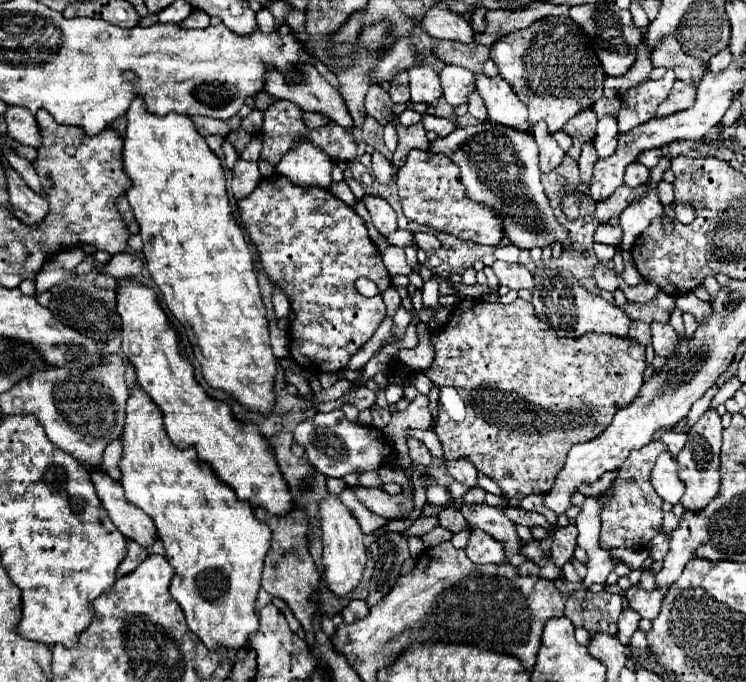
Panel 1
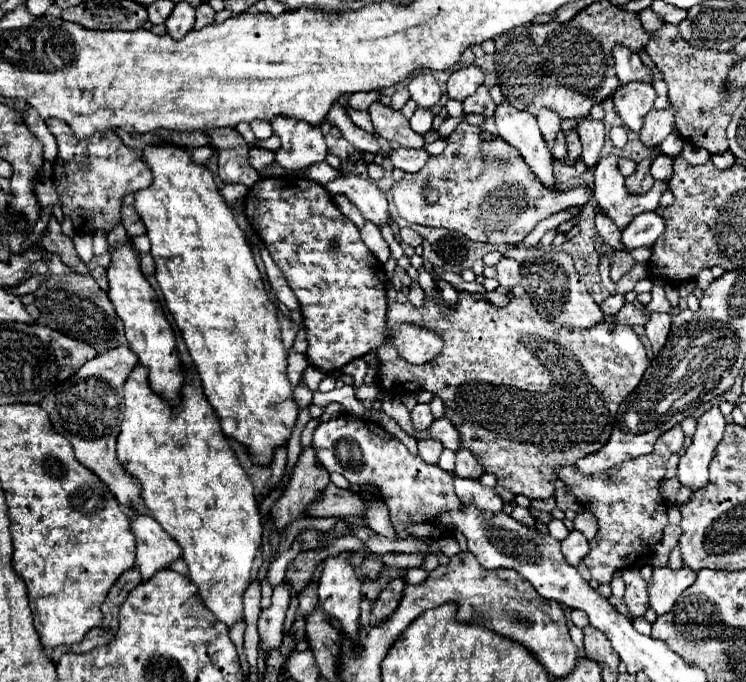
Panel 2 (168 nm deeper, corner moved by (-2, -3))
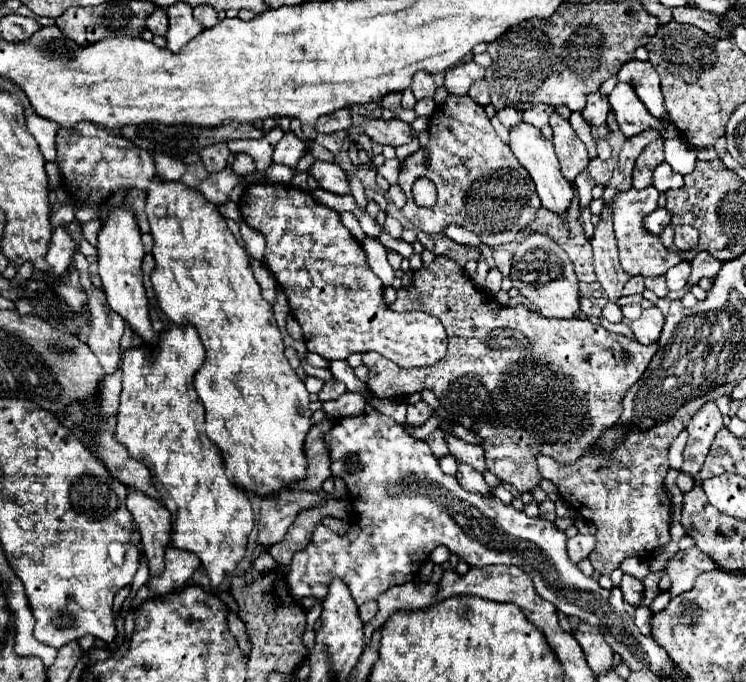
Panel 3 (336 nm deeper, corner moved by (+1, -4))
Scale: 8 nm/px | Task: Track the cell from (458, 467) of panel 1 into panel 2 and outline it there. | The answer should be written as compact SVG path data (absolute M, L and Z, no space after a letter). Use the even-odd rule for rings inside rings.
M458 450L456 452L456 468L454 468L454 476L458 478L480 478L484 474L482 466L474 460L474 456L468 450Z

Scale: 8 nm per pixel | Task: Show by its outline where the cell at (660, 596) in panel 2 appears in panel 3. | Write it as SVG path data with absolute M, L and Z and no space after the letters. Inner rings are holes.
M691 547L689 551L679 551L677 557L673 557L667 563L663 573L669 575L673 583L671 593L681 595L693 587L697 575L701 575L703 571L713 571L713 569L717 569L713 559L707 557L699 547Z

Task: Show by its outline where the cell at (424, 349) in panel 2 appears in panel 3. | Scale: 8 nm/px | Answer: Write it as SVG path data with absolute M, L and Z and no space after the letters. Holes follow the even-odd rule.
M253 183L246 187L245 194L238 202L243 221L253 229L261 231L267 239L263 265L271 271L275 281L283 287L293 317L303 329L305 345L311 353L319 353L327 361L347 359L361 351L377 351L401 367L425 367L439 361L447 351L447 333L441 321L429 313L405 311L397 313L387 307L383 295L383 283L367 265L365 253L359 241L341 223L339 213L317 205L307 191L291 185Z

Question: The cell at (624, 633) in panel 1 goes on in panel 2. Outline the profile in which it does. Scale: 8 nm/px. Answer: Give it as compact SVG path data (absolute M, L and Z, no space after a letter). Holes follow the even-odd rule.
M628 566L622 570L622 578L626 582L626 594L624 602L628 606L630 620L642 618L648 610L648 594L646 594L646 582L640 578L640 572L636 566Z

